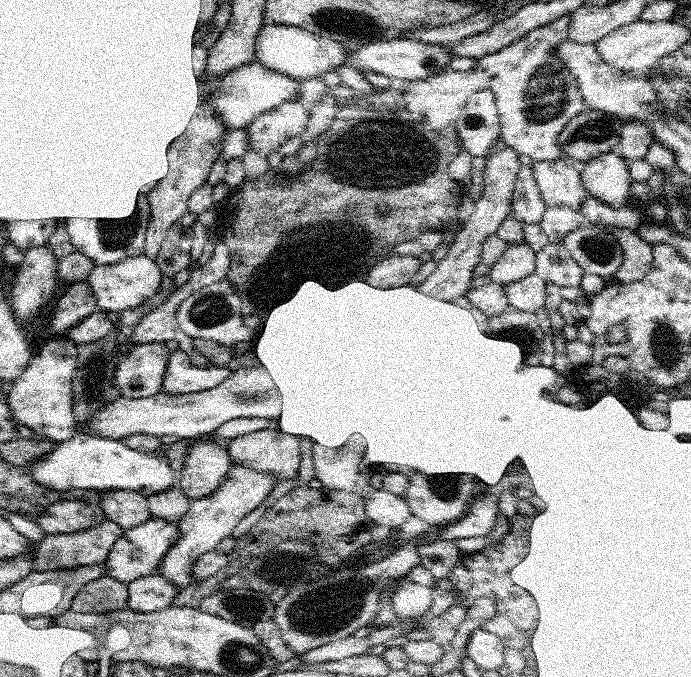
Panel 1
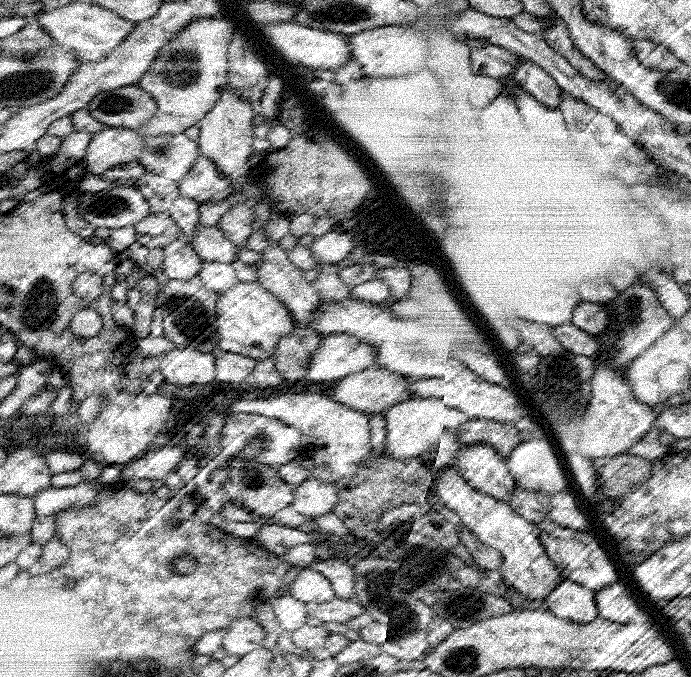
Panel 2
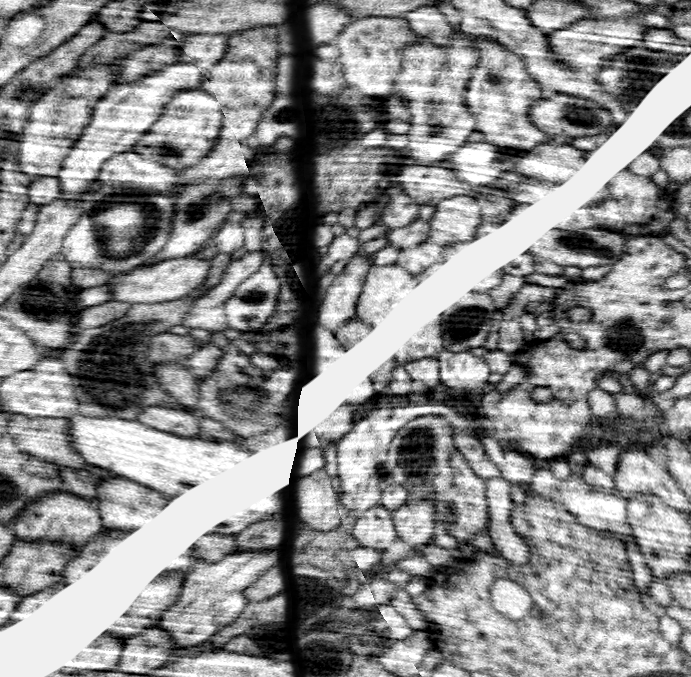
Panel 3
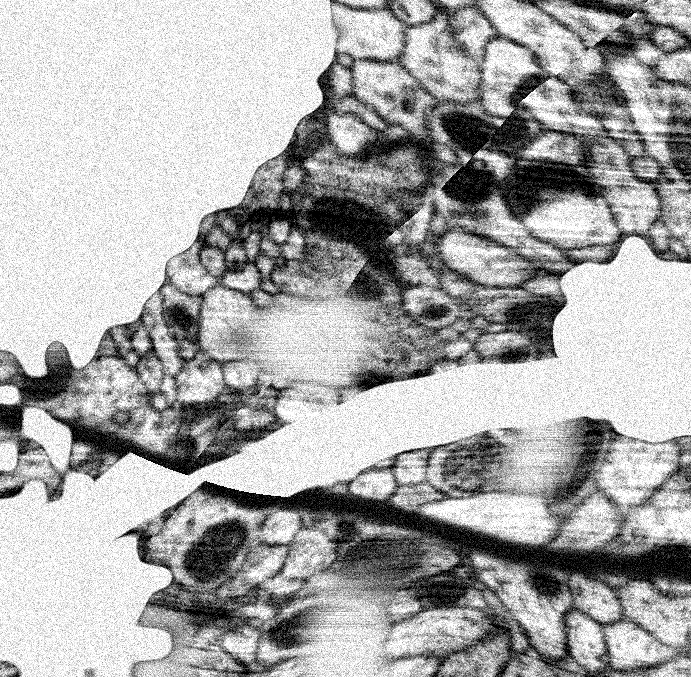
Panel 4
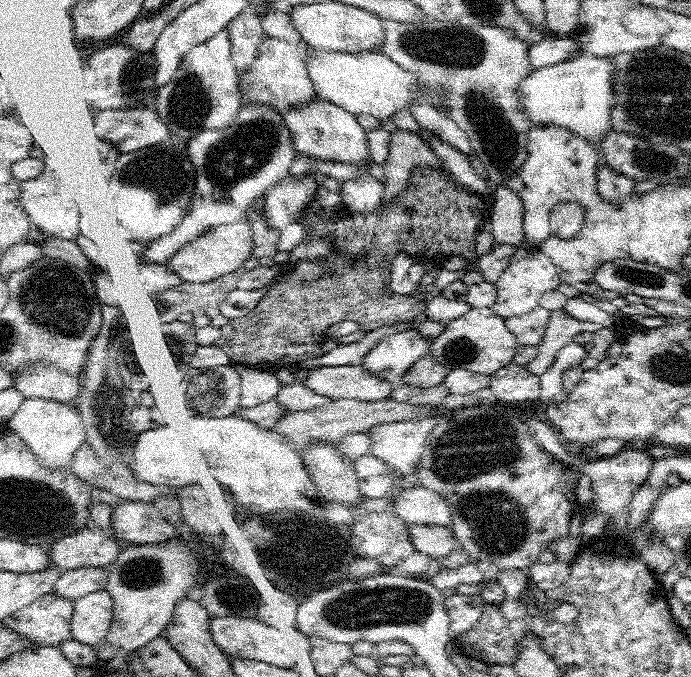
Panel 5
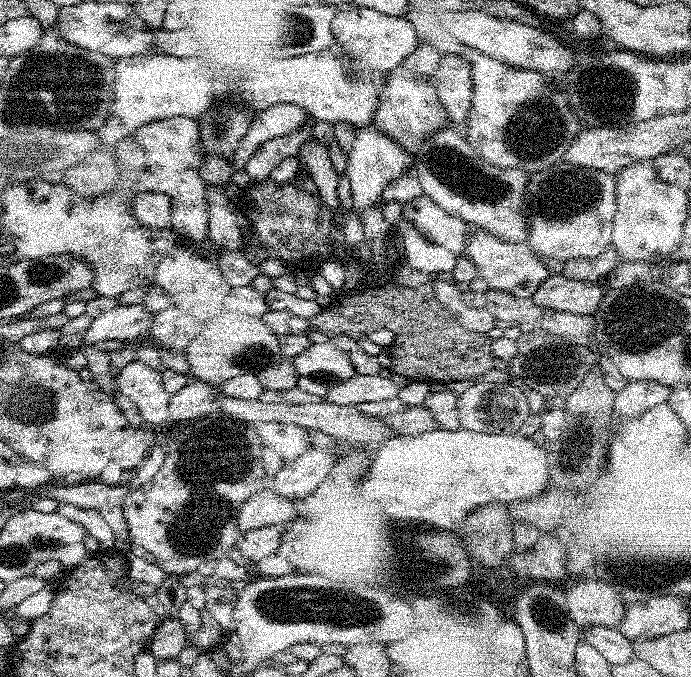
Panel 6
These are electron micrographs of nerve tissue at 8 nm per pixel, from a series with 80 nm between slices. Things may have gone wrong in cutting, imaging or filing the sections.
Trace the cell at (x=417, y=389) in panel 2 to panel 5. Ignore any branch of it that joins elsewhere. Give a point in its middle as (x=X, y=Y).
(x=297, y=398)

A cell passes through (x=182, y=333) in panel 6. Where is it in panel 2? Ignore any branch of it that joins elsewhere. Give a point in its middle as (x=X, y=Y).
(x=187, y=312)

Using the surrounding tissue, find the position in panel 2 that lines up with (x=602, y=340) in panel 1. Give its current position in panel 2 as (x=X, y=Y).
(x=103, y=293)

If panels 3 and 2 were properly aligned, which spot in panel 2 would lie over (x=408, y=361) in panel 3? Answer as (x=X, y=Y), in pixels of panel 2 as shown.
(x=256, y=356)

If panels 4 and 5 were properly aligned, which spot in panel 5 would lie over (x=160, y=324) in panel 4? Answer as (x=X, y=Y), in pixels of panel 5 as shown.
(x=552, y=338)

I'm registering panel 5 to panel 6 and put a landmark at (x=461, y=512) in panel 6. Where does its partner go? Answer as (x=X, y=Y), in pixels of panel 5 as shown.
(x=236, y=495)

